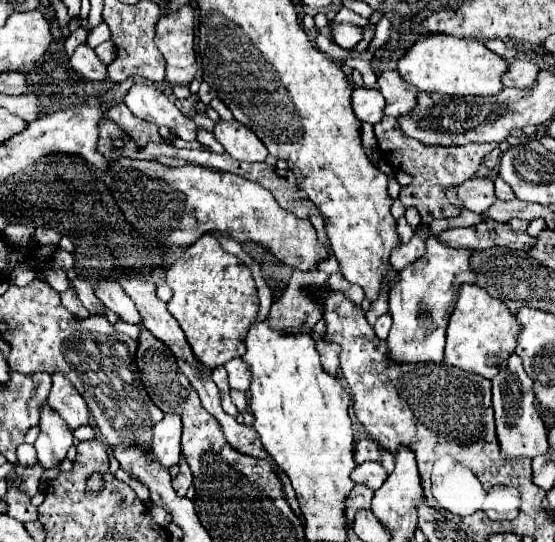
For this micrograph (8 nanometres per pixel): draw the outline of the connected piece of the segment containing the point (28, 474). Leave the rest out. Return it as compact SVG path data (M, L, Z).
M39 463L27 467L23 471L23 477L21 477L21 483L19 483L19 489L27 495L35 495L39 491L39 481L41 481L41 473L43 473L43 467Z

